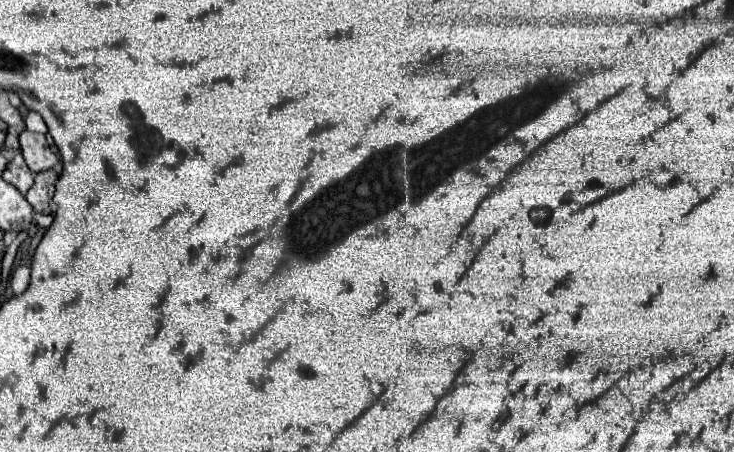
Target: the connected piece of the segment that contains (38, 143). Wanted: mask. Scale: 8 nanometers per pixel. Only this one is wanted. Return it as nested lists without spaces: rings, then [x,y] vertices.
[[[24,131],[20,135],[20,147],[22,147],[22,155],[30,167],[32,173],[40,173],[46,169],[52,169],[60,159],[50,151],[46,137],[42,133],[32,133],[32,131]]]

